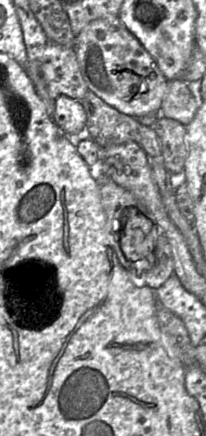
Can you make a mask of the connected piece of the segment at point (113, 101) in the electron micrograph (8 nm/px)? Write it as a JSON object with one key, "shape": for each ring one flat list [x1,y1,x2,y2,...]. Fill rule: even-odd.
{"shape":[[118,16,89,22,75,38,73,47,89,90,118,111,135,118,161,115,168,80,155,59,126,28]]}

